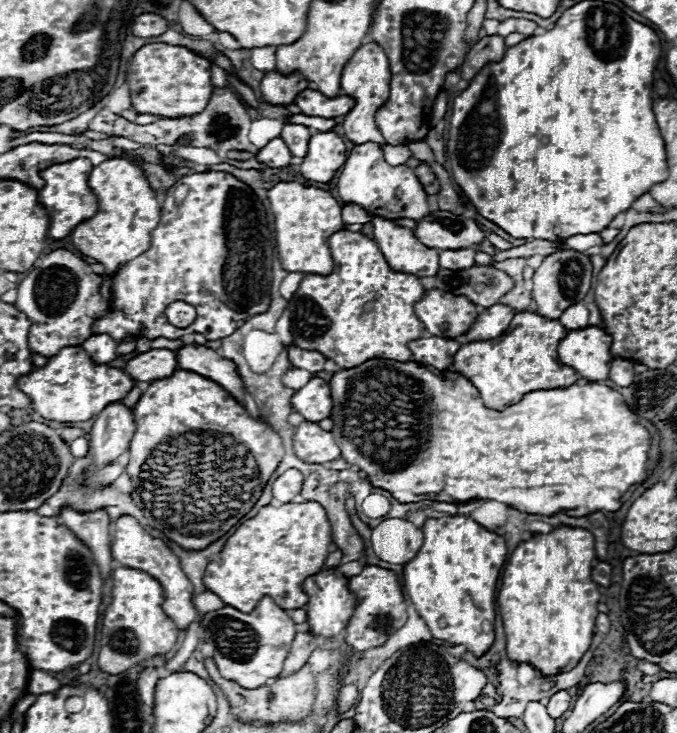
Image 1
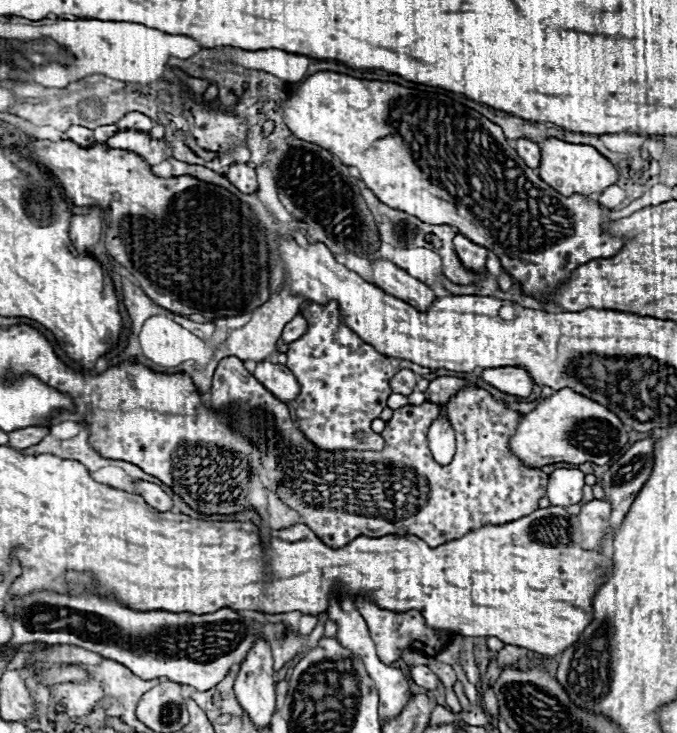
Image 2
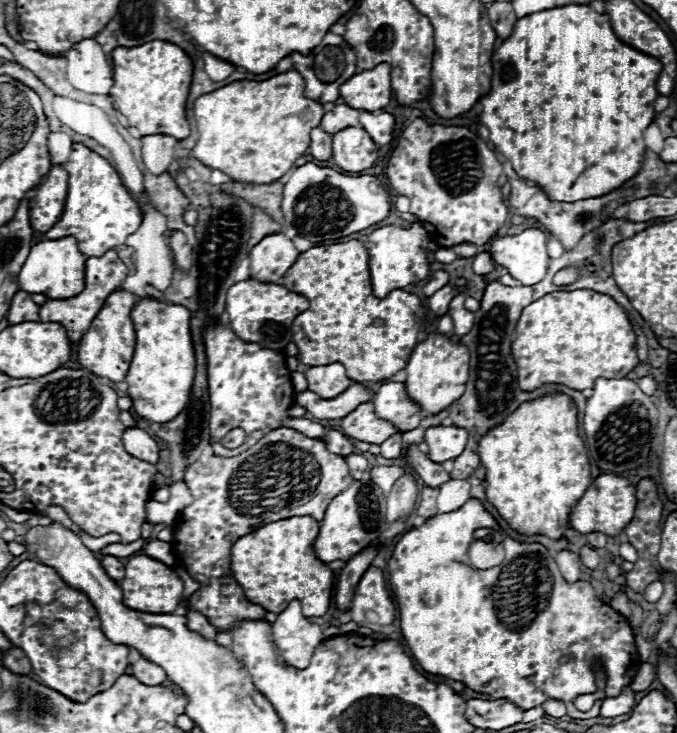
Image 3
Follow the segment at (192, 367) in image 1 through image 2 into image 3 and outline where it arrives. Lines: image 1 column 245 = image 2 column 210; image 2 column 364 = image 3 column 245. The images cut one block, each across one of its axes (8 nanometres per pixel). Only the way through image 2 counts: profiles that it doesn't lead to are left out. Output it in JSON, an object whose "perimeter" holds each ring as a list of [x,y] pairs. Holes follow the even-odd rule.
{"perimeter":[[[292,428],[272,430],[262,440],[258,440],[252,448],[248,448],[246,452],[234,458],[210,456],[206,466],[202,466],[200,462],[194,462],[194,466],[188,466],[184,480],[190,488],[192,504],[188,504],[176,518],[172,526],[170,544],[174,546],[174,554],[182,562],[186,572],[200,584],[200,588],[190,598],[192,608],[202,612],[208,618],[208,622],[222,632],[230,632],[232,626],[240,620],[262,620],[266,616],[266,610],[262,606],[250,604],[246,600],[246,596],[242,594],[242,588],[232,576],[230,550],[234,542],[250,534],[250,530],[258,530],[258,526],[264,526],[266,522],[276,522],[278,518],[310,514],[314,520],[320,522],[332,498],[338,496],[342,490],[346,490],[350,482],[354,482],[354,478],[348,472],[346,460],[342,456],[328,452],[322,440],[308,438],[302,432]]]}

